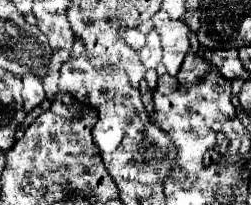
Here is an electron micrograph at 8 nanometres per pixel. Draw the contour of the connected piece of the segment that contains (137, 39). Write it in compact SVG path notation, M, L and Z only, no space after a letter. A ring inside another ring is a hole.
M124 28L124 30L122 30L122 38L124 38L134 50L142 50L142 48L146 46L146 36L144 36L140 30L136 30L136 28Z

